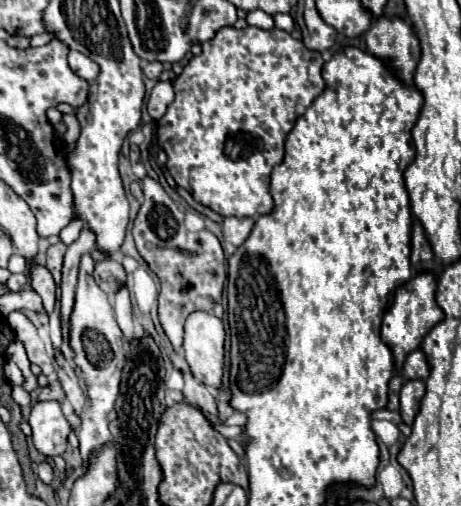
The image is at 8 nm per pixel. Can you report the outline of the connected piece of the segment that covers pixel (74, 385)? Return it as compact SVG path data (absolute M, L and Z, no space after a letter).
M56 354L54 356L54 368L56 368L58 380L62 382L62 388L66 392L68 402L72 404L72 408L76 410L76 414L82 414L84 404L86 404L86 396L84 396L84 390L80 386L80 380L78 380L78 376L76 376L70 360L64 358L64 354Z

